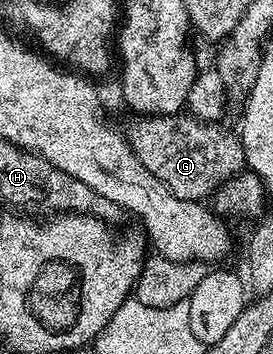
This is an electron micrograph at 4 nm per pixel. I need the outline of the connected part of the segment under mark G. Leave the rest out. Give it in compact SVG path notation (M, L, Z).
M190 114L139 115L125 130L133 153L177 197L203 201L214 196L223 184L245 170L245 153L240 136L226 131L219 123L202 123Z

